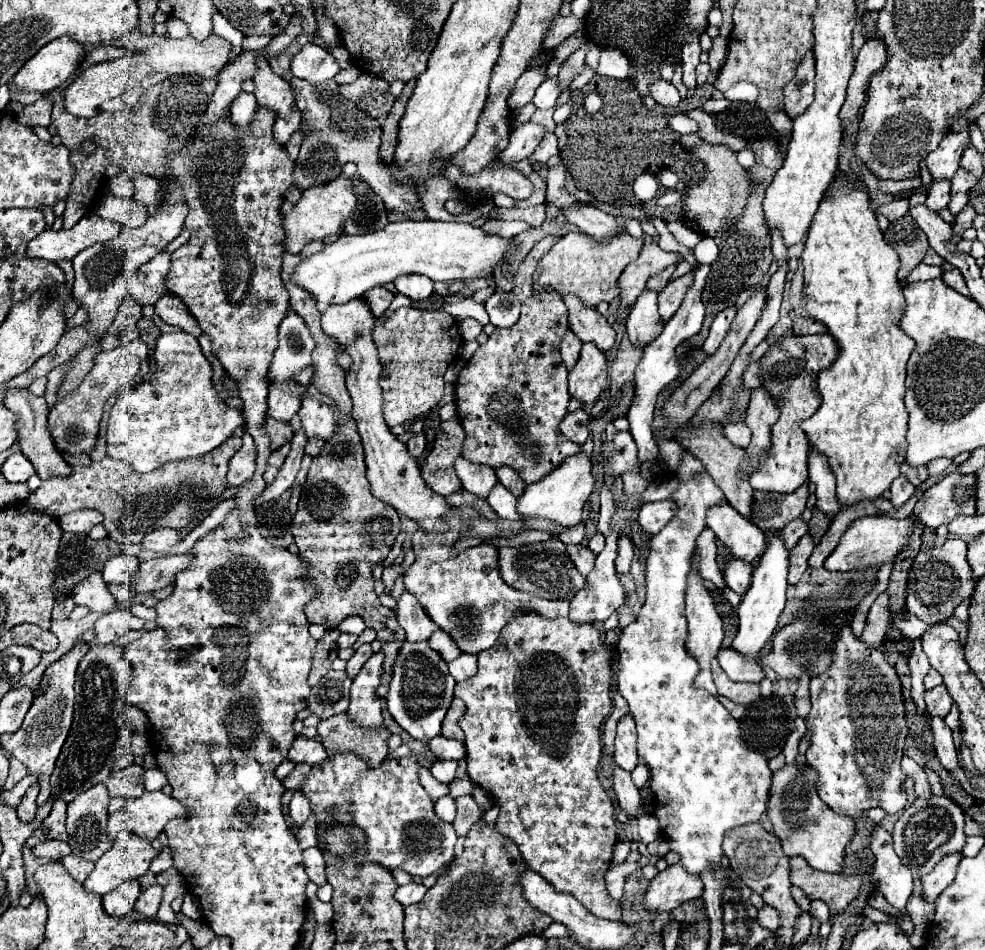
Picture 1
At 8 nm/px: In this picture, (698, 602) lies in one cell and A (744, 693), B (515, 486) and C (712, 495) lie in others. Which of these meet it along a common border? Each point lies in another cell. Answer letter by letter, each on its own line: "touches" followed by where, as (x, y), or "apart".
A: touches (712, 676)
B: apart
C: touches (687, 636)

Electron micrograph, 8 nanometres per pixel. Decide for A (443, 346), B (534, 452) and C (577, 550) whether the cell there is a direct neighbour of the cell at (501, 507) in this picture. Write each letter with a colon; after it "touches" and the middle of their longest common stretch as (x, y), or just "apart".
A: apart
B: apart
C: apart

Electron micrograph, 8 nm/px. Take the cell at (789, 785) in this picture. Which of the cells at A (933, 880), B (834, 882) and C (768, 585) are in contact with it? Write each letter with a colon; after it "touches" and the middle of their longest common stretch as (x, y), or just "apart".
A: apart
B: touches (814, 867)
C: apart

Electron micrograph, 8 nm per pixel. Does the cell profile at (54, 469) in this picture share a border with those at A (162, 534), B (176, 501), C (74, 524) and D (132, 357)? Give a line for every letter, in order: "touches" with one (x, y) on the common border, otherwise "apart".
A: apart
B: touches (58, 476)
C: apart
D: touches (50, 434)

